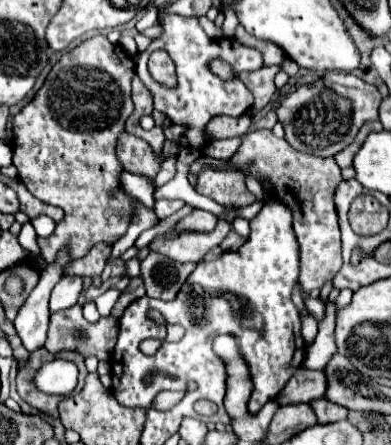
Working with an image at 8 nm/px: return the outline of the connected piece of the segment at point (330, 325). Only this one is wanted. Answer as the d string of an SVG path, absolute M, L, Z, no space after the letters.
M335 300L327 302L327 312L325 318L319 322L319 334L317 340L307 348L305 354L305 368L313 368L313 370L323 370L327 360L331 358L331 354L335 354L335 338L333 338L333 328L335 328Z

